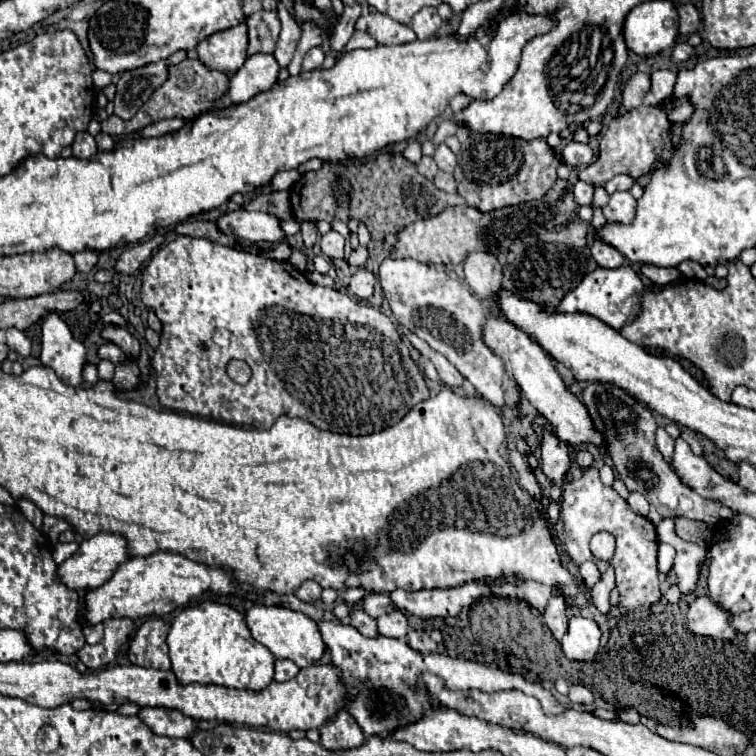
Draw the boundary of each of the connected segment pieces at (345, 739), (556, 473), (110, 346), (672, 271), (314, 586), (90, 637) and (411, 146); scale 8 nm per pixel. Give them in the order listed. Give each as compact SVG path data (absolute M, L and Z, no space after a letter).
M340 708L332 720L322 724L320 728L320 744L328 750L344 750L344 748L356 748L364 744L364 734L356 720Z
M550 424L542 426L542 456L540 456L540 464L544 474L554 482L554 484L562 484L566 470L570 468L570 446L566 442L562 442Z
M106 343L98 349L100 359L110 360L117 365L124 362L127 358L123 351L113 343Z
M642 266L640 274L650 278L658 286L668 286L680 278L680 272L676 268L656 268L656 266Z
M306 580L294 594L296 594L300 600L304 600L304 602L314 602L314 600L320 598L322 588L320 588L320 584L314 582L314 580Z
M84 622L82 632L84 632L88 644L96 644L96 642L100 642L100 638L102 638L102 624L86 624L86 622Z
M416 140L408 142L408 146L406 146L406 150L404 150L404 156L406 156L412 164L418 164L418 160L422 158L422 146L420 146Z

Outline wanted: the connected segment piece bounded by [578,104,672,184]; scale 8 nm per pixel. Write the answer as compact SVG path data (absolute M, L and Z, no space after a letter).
M638 106L630 112L626 112L620 118L614 118L610 126L606 128L602 140L600 140L600 156L596 164L586 166L578 172L578 178L588 184L604 184L616 174L630 174L634 178L640 178L642 174L648 174L656 166L664 166L668 158L672 156L672 146L668 138L670 122L666 120L666 114L656 106Z

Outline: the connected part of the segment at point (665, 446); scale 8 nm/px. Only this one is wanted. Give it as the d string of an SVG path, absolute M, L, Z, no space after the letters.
M658 428L658 432L656 432L656 446L662 452L664 460L668 462L668 466L672 466L672 460L674 460L674 438L670 438L664 428Z

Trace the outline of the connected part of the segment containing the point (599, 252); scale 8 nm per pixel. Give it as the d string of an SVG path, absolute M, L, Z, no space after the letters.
M594 240L594 244L592 244L592 258L602 268L620 268L624 264L624 256L600 240Z

